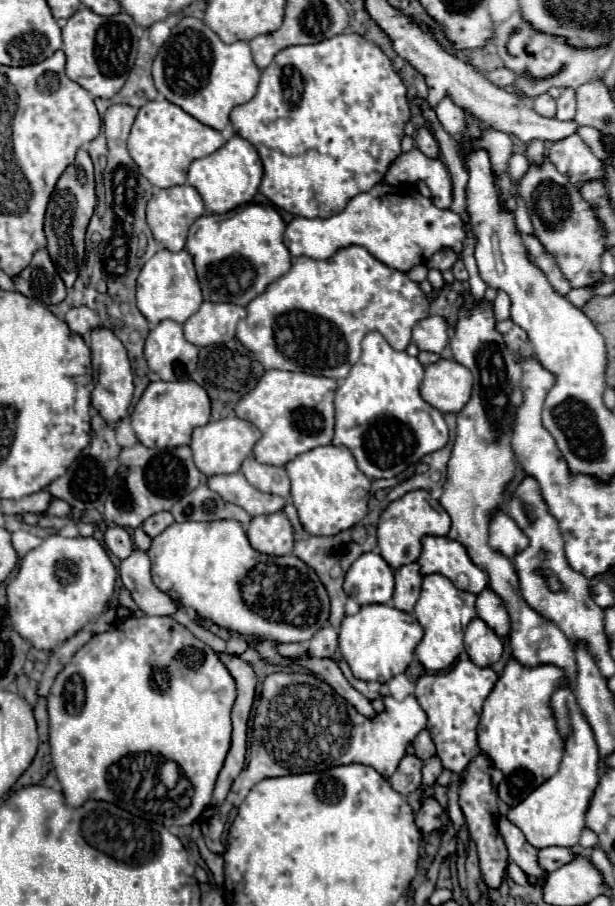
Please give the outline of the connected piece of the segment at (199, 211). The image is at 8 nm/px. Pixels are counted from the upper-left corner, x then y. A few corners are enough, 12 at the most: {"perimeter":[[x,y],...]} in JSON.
{"perimeter":[[190,184],[152,196],[146,208],[156,242],[184,248],[190,224],[204,214]]}

